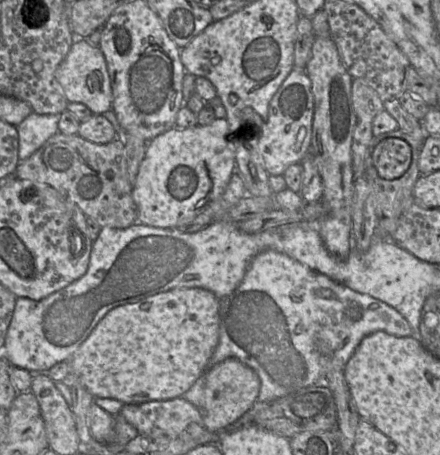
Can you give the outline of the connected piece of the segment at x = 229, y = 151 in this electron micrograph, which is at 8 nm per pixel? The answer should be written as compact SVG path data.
M215 118L205 126L173 127L151 139L132 187L137 208L136 223L176 228L193 220L217 199L236 172L235 156L227 134L227 120Z

